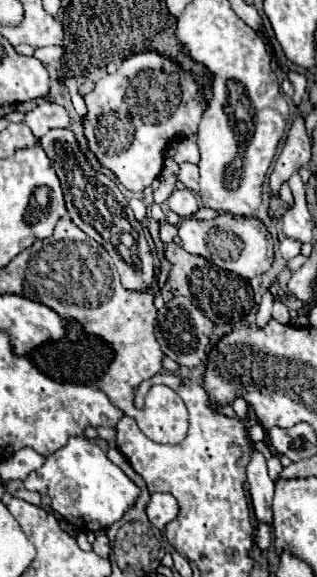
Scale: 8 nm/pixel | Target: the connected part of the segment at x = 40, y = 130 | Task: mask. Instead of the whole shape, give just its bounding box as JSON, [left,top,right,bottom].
[25,102,71,138]

